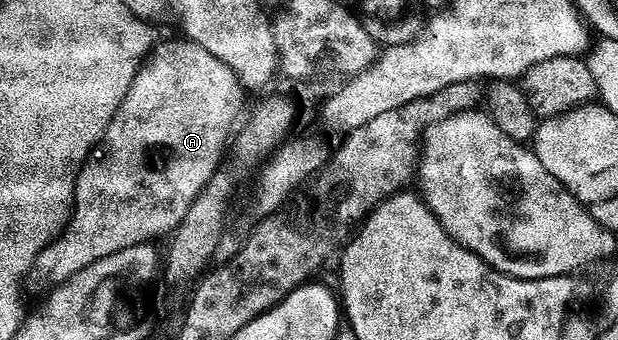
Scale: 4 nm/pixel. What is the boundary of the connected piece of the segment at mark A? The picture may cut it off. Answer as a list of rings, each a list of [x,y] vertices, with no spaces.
[[[185,36],[177,37],[170,38],[167,42],[159,41],[146,55],[142,67],[136,72],[136,76],[132,80],[132,88],[128,88],[128,96],[124,96],[120,108],[116,108],[116,116],[112,116],[112,120],[104,132],[101,142],[95,146],[94,151],[86,158],[86,163],[80,168],[78,178],[74,181],[74,201],[70,212],[70,222],[62,231],[61,237],[55,238],[49,246],[41,250],[34,261],[33,273],[39,274],[44,281],[50,282],[49,284],[68,280],[73,274],[80,272],[80,268],[84,268],[104,256],[112,256],[112,252],[132,248],[141,242],[153,243],[154,238],[160,237],[161,234],[163,236],[169,235],[184,220],[184,212],[188,212],[192,200],[196,200],[196,196],[206,189],[210,183],[210,177],[223,165],[222,153],[225,150],[227,153],[228,150],[228,139],[232,134],[230,125],[234,121],[236,121],[235,123],[239,121],[238,113],[242,110],[244,87],[238,80],[237,72],[228,64],[224,64],[224,60],[220,60],[212,52],[208,52],[200,44],[191,42]]]

